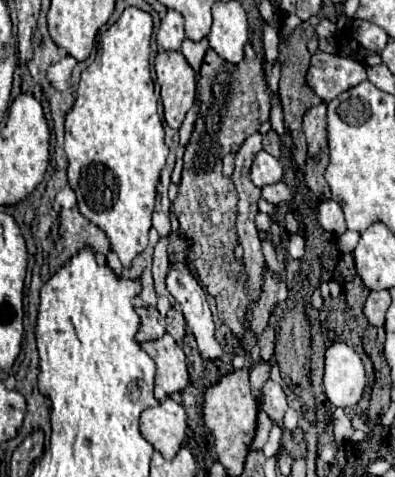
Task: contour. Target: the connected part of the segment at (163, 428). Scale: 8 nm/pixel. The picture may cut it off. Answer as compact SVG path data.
M166 397L156 407L142 411L140 433L142 437L162 453L164 459L172 459L182 447L186 435L186 411L172 397Z

